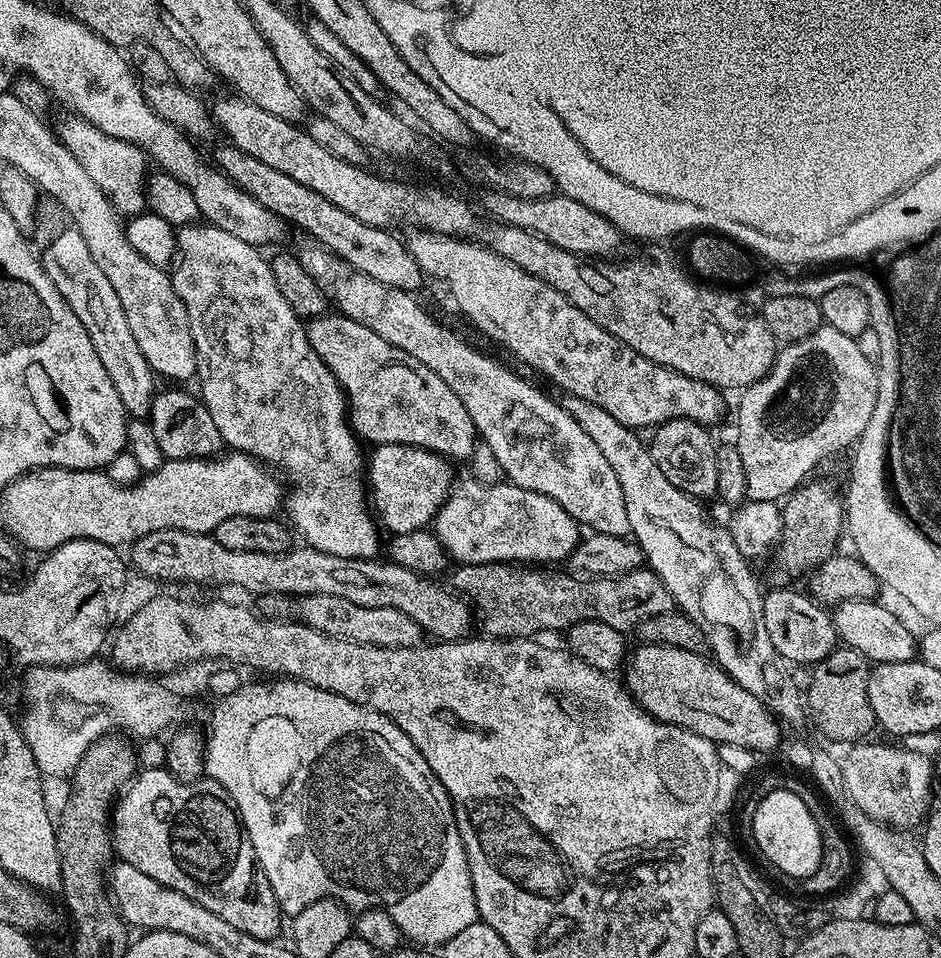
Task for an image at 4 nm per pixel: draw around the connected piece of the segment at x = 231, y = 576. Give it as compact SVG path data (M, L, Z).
M167 528L166 530L158 530L157 532L151 532L136 541L135 544L131 545L130 552L132 552L132 560L130 556L130 564L133 569L137 568L144 576L149 576L152 580L189 580L192 584L208 584L211 580L217 580L220 584L233 584L236 588L241 588L244 592L253 592L256 596L268 596L273 592L276 596L293 596L293 598L299 598L301 596L309 596L310 594L334 594L334 598L347 598L349 602L354 602L357 606L374 606L375 608L393 608L394 610L402 610L402 614L408 615L409 618L414 618L414 622L418 622L421 633L427 634L428 632L440 642L451 642L453 640L462 640L469 635L468 632L474 628L474 612L470 607L469 601L465 597L461 596L459 592L453 590L451 587L445 586L443 588L440 584L435 584L435 579L429 578L423 572L416 572L414 569L407 569L406 566L398 565L393 562L385 562L383 559L373 558L370 560L359 560L358 558L338 558L338 554L326 554L322 550L317 548L310 548L307 546L292 546L286 552L282 553L256 553L247 552L246 550L228 550L225 546L220 545L216 537L212 534L205 534L202 532L183 532L182 530L174 530L173 528Z

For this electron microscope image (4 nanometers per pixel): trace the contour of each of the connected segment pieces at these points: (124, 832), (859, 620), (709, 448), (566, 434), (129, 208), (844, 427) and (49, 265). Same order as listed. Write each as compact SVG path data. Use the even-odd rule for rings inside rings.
M167 767L144 768L137 771L133 781L120 793L110 817L110 831L115 855L123 863L138 866L142 874L150 874L154 882L162 882L186 898L194 898L206 910L218 914L230 926L238 926L254 938L275 941L280 932L282 913L274 898L274 890L266 874L256 863L254 846L250 842L236 803L218 781L201 778L194 782L181 782L168 772Z
M841 600L831 613L839 643L852 648L873 665L886 662L910 662L917 659L918 640L884 604L871 600Z
M667 420L651 433L650 451L658 469L686 495L712 496L719 486L720 468L716 465L716 444L705 425L693 420Z
M308 242L308 245L304 249L298 252L302 266L306 270L306 274L310 274L310 278L314 278L314 282L318 282L320 287L324 289L325 293L334 301L334 308L339 315L348 316L354 322L362 322L362 326L366 326L370 330L374 330L374 334L378 334L378 338L386 338L386 342L390 342L390 346L398 346L398 350L406 350L406 354L410 354L410 358L418 358L418 362L422 362L422 366L430 366L430 370L434 370L434 374L438 374L438 378L442 378L442 382L446 382L446 386L450 386L458 398L462 398L462 402L466 406L466 410L470 414L470 418L476 426L479 439L486 445L490 446L490 450L498 457L498 462L502 466L507 483L517 484L522 486L522 490L534 490L538 494L546 494L546 498L554 498L560 506L568 514L570 514L577 522L577 524L583 526L585 529L592 532L601 532L602 534L614 534L615 536L627 537L631 533L631 524L629 515L626 512L626 500L622 494L621 483L618 480L614 469L610 466L609 462L606 462L605 455L602 454L598 447L594 444L593 439L589 434L586 434L580 426L575 422L574 418L570 416L560 405L559 399L547 396L540 388L535 388L528 380L523 380L522 377L516 373L511 372L504 364L499 364L492 356L487 356L484 352L479 352L472 344L467 344L466 341L460 337L455 336L450 329L444 325L439 324L422 305L416 301L417 297L413 293L406 290L398 290L394 286L386 286L382 282L378 282L374 278L370 278L366 274L355 271L348 267L343 260L336 257L333 252L328 251L326 248L320 247L315 242Z
M68 114L61 122L58 135L61 142L70 150L70 154L78 158L78 163L84 167L86 174L90 174L97 186L102 186L106 198L121 217L131 218L145 211L150 160L144 149L125 140L102 134L96 126L75 114Z
M821 326L801 341L783 345L771 370L739 393L736 452L740 455L748 500L783 501L813 475L811 472L822 460L842 448L851 449L866 426L870 426L870 414L874 414L878 402L878 368L873 361L872 364L868 361L860 343L855 336Z
M66 226L55 232L48 245L40 252L44 272L54 282L55 288L63 296L78 320L85 326L90 335L90 342L97 351L102 366L109 374L114 388L129 417L147 419L151 415L152 402L156 393L156 375L146 362L145 355L138 347L134 334L131 333L130 322L122 309L122 302L115 293L114 286L108 281L106 274L99 269L98 262L91 257L86 241L73 226Z

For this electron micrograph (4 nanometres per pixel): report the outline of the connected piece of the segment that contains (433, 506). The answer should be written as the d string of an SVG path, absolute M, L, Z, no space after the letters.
M378 444L371 451L366 460L366 484L379 523L392 534L427 529L454 487L448 457L405 444Z

